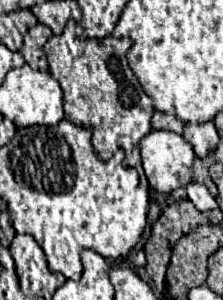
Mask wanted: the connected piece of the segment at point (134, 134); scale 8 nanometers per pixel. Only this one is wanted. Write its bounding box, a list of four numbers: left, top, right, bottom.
[44,21,154,167]

